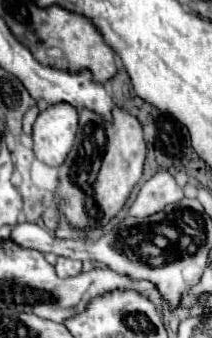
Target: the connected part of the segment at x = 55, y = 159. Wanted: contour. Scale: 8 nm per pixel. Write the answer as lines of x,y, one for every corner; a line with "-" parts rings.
66,102
42,110
34,122
34,154
48,166
60,166
68,156
78,130
78,114

